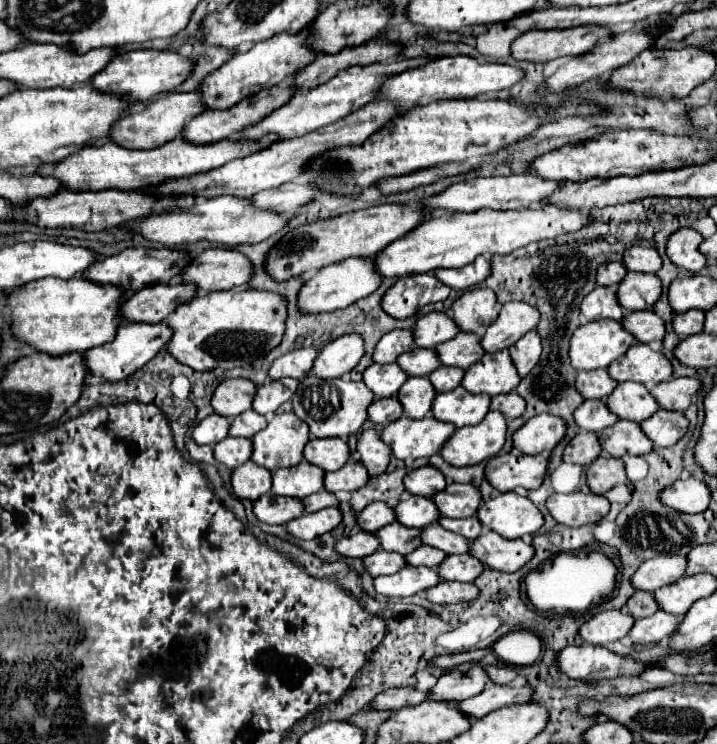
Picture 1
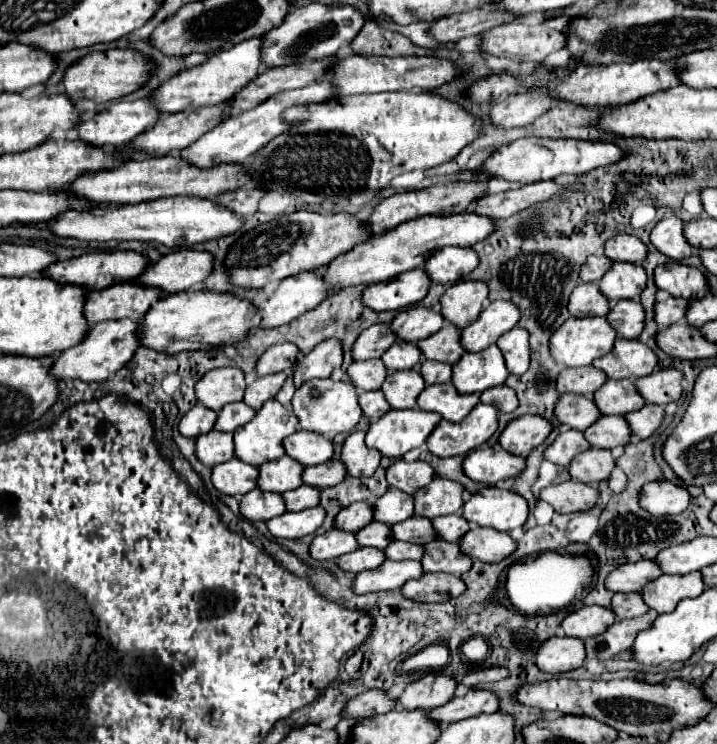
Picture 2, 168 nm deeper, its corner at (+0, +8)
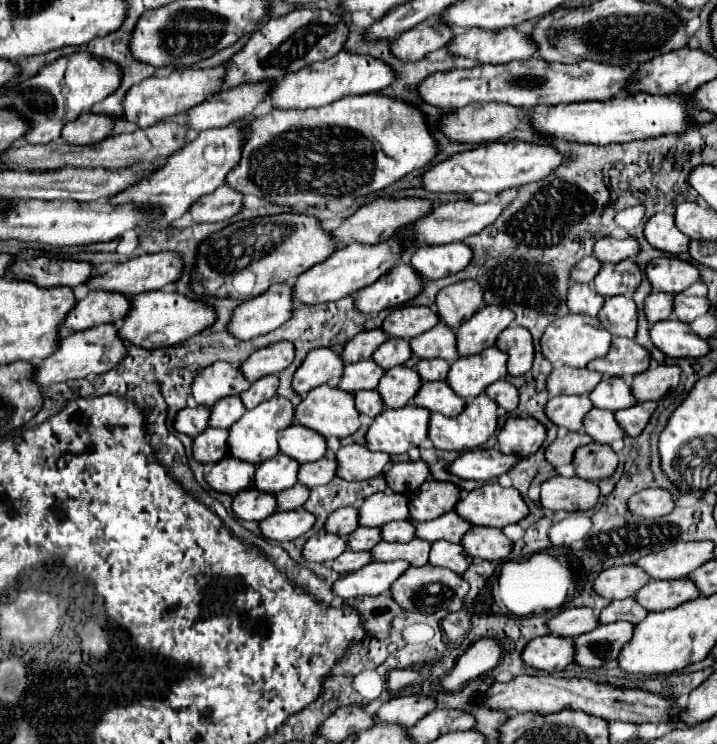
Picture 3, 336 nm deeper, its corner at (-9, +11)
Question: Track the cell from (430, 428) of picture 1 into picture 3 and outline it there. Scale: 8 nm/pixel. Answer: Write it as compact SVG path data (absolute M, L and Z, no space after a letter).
M412 404L398 410L384 410L372 420L366 432L366 448L372 452L404 454L412 446L420 446L428 436L428 420L430 412Z

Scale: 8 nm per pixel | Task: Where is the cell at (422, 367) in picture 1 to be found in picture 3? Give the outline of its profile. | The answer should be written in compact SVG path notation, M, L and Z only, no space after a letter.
M388 338L384 344L378 346L378 350L372 354L372 360L380 364L380 368L388 370L392 366L404 364L412 356L408 342L402 338Z

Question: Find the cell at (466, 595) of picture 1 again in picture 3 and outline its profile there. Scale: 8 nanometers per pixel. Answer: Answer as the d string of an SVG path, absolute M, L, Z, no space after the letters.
M432 564L420 566L420 568L408 568L392 586L392 598L398 602L398 606L406 612L422 612L422 614L434 614L442 608L446 610L460 610L462 608L462 600L466 596L466 592L470 590L468 582L460 576L454 574L448 568L438 568Z

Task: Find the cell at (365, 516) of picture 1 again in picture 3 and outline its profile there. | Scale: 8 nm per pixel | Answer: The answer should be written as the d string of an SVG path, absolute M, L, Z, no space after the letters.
M346 506L346 508L340 508L336 512L332 512L332 516L328 516L326 524L324 524L324 530L326 532L332 532L332 534L338 534L342 538L346 538L350 532L354 532L358 528L358 522L356 522L356 508L352 506Z

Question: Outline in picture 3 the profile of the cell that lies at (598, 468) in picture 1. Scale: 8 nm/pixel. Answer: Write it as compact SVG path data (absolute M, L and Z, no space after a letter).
M590 442L586 446L580 446L574 452L572 464L580 478L598 482L598 480L614 474L616 466L618 466L618 456L608 444Z

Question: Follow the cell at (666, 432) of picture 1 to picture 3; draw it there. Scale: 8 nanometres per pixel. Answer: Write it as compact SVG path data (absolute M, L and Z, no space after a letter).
M640 402L636 406L618 410L614 418L626 436L638 436L648 424L654 410L656 410L656 402Z

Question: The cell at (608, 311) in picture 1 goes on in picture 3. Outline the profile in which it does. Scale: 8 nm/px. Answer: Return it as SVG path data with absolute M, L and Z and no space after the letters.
M572 284L568 288L568 308L574 314L596 316L604 304L604 298L588 284Z

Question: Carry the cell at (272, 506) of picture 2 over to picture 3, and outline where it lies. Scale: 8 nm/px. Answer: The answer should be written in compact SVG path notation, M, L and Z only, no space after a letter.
M246 488L234 496L232 510L242 520L264 520L276 512L276 500L272 494L264 496L264 492L256 492L254 488Z

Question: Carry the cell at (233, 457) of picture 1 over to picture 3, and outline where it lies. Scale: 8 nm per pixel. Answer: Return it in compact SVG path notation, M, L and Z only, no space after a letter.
M206 428L192 442L192 456L200 464L214 464L228 454L228 430Z

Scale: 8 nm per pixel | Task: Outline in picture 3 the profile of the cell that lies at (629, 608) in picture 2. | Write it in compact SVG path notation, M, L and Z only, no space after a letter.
M628 598L628 600L616 600L616 602L610 602L598 616L598 622L600 624L610 624L610 622L618 622L618 620L624 620L624 622L630 622L630 624L638 624L640 620L644 620L648 612L644 612L644 608L640 608L640 604L636 604L634 598Z

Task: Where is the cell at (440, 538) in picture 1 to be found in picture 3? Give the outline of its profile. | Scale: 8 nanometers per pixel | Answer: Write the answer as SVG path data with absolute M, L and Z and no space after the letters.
M388 522L382 526L382 540L386 542L408 542L414 538L410 522Z

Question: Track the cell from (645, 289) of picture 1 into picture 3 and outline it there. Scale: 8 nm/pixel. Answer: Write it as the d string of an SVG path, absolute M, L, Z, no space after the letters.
M624 260L618 264L604 264L594 278L594 288L600 296L610 298L618 294L634 294L640 286L642 274L636 262Z

